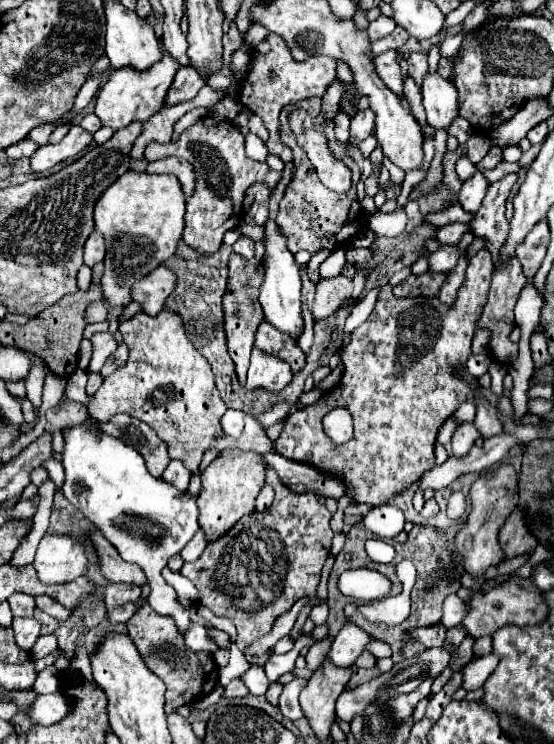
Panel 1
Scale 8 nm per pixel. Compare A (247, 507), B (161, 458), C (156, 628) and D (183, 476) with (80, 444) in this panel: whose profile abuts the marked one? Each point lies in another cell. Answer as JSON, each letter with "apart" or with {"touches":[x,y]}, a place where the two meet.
{"A":{"touches":[199,512]},"B":{"touches":[133,449]},"C":{"touches":[165,616]},"D":{"touches":[172,485]}}

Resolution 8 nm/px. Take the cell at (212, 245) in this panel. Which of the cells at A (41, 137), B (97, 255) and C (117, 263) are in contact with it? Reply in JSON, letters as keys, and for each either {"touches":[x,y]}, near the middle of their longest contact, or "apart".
{"A":"apart","B":"apart","C":{"touches":[183,218]}}

